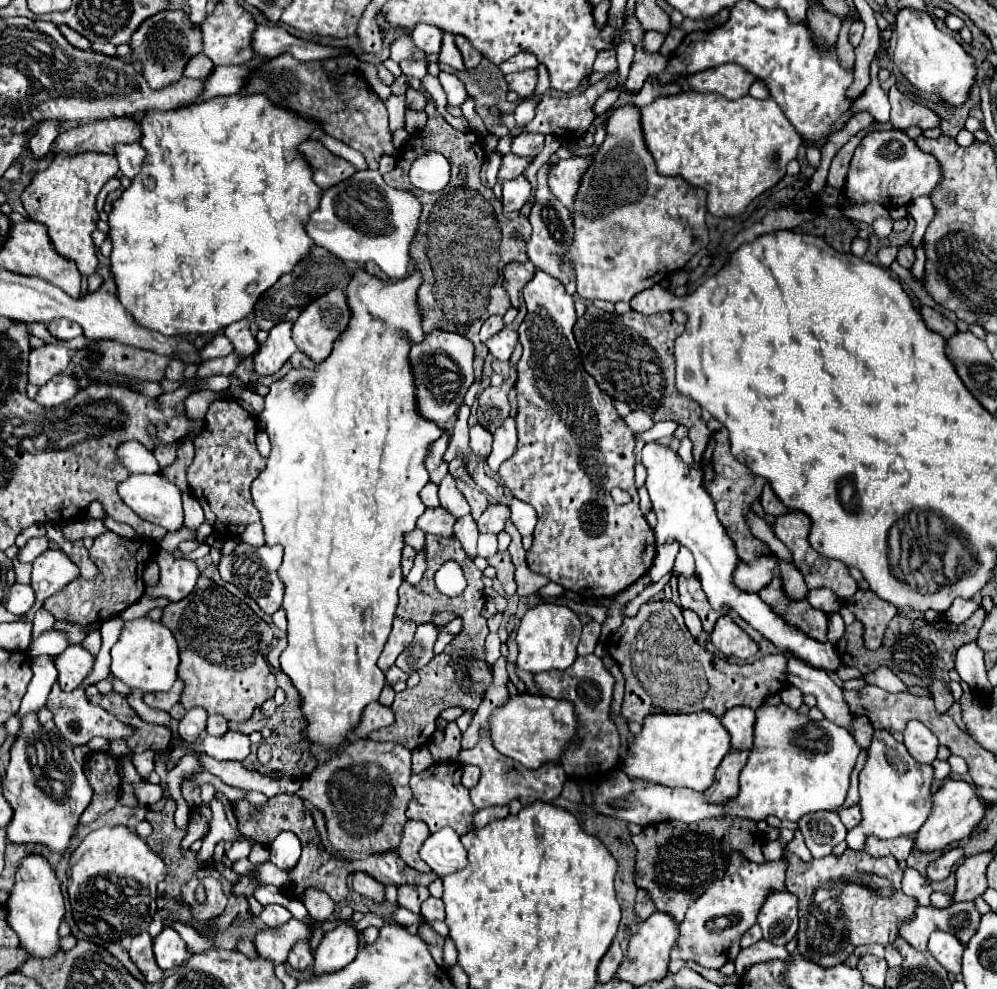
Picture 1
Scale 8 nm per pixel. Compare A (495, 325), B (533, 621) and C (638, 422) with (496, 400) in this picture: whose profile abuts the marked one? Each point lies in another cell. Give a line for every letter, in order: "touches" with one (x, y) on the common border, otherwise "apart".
A: apart
B: apart
C: apart

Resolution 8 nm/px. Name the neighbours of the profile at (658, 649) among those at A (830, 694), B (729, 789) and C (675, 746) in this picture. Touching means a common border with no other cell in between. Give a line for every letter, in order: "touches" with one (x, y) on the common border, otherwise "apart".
A: touches (785, 669)
B: apart
C: touches (681, 713)

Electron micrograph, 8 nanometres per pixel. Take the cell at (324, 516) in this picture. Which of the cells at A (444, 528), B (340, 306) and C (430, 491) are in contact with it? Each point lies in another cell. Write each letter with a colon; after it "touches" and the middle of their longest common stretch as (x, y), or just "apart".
A: touches (419, 517)
B: touches (343, 331)
C: touches (420, 498)

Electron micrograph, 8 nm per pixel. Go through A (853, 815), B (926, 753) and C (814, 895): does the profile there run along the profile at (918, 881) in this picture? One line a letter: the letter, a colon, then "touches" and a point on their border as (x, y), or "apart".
A: apart
B: apart
C: touches (905, 893)

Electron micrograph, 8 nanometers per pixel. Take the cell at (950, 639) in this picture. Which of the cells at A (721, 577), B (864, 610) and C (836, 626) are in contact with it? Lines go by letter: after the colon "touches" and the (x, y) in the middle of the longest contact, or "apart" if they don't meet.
A: touches (838, 654)
B: touches (881, 639)
C: touches (841, 635)

